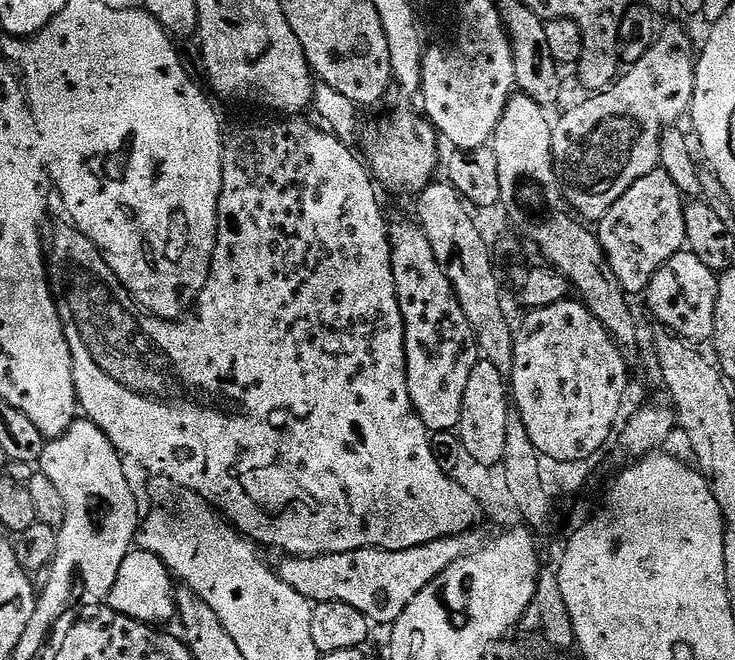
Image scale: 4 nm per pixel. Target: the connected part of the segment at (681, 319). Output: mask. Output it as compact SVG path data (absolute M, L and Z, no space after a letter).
M681 250L656 272L646 289L648 304L653 314L675 335L694 344L707 339L716 331L717 299L719 277L715 271L697 258L690 250Z

